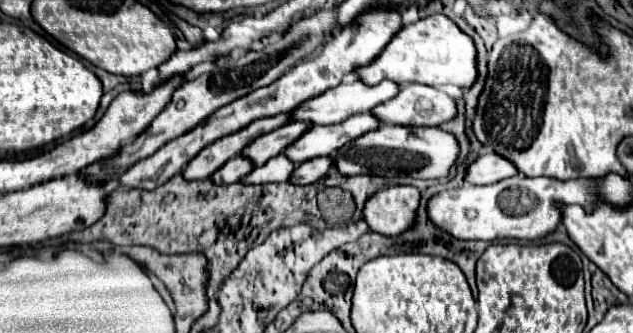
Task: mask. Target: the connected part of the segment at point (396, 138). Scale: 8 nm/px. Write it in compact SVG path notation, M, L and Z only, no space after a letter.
M382 122L378 130L368 132L352 142L348 142L340 152L334 152L334 166L344 176L358 176L358 174L370 174L370 176L398 176L398 170L402 174L408 174L412 178L446 178L450 174L450 168L456 164L460 154L460 142L454 134L442 130L440 126L424 126L438 128L418 128L423 126L395 126Z

